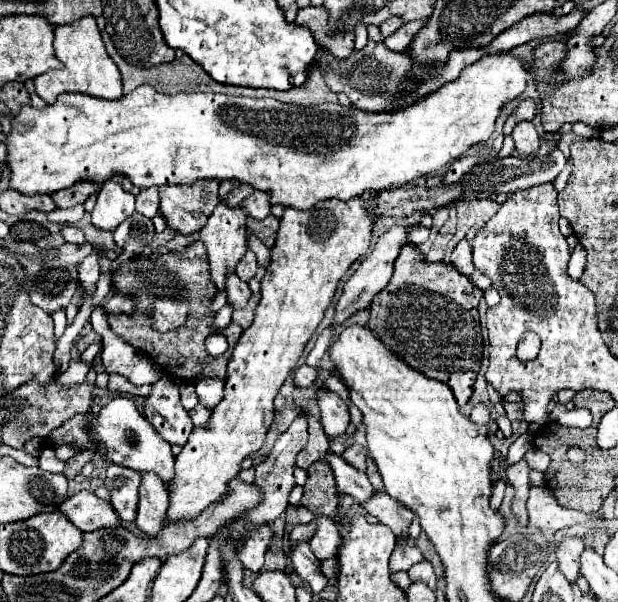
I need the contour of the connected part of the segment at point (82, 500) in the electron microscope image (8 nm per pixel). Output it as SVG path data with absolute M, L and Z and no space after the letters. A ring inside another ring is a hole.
M80 491L76 495L66 497L66 501L58 507L80 531L94 531L106 525L120 525L118 515L108 501L98 499L90 491Z

